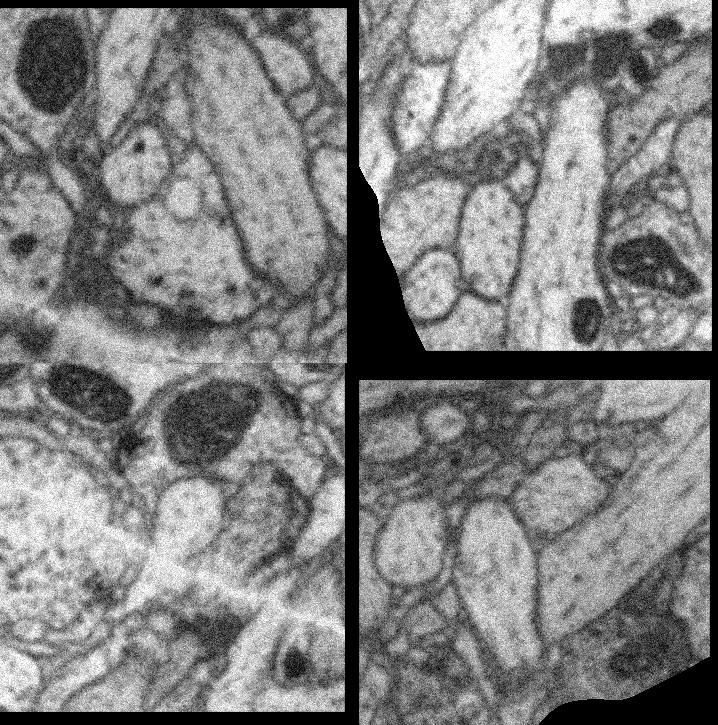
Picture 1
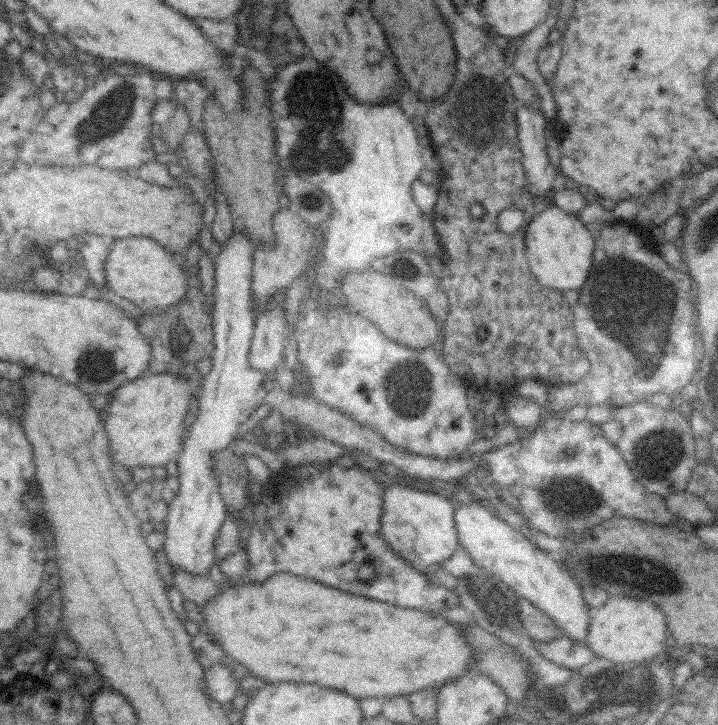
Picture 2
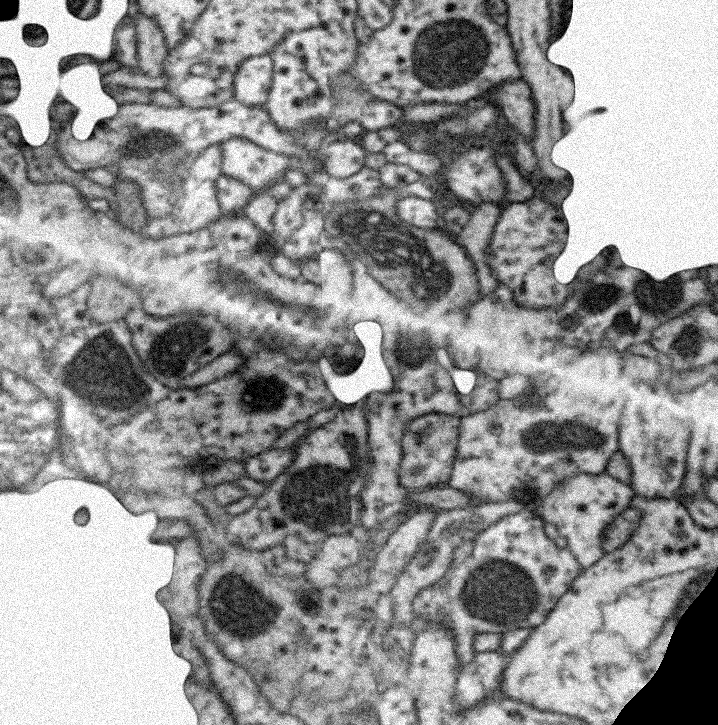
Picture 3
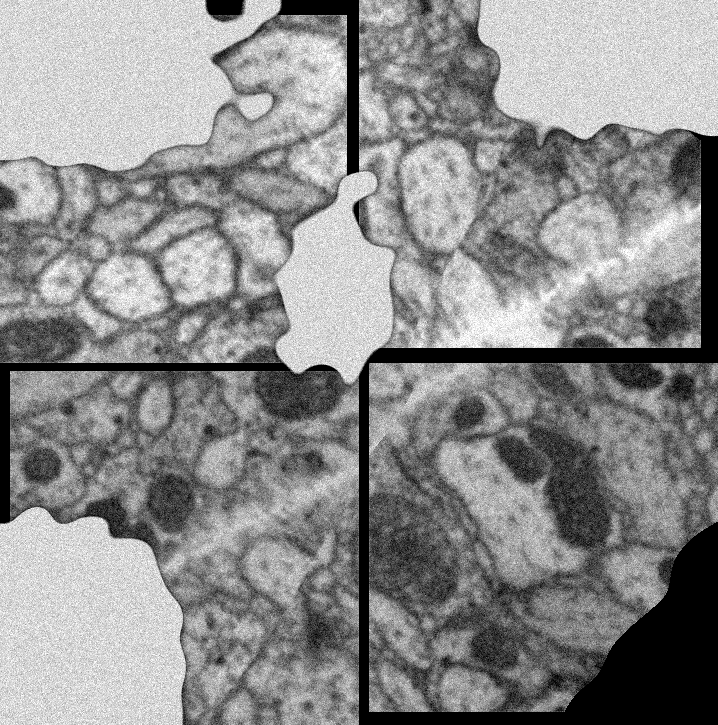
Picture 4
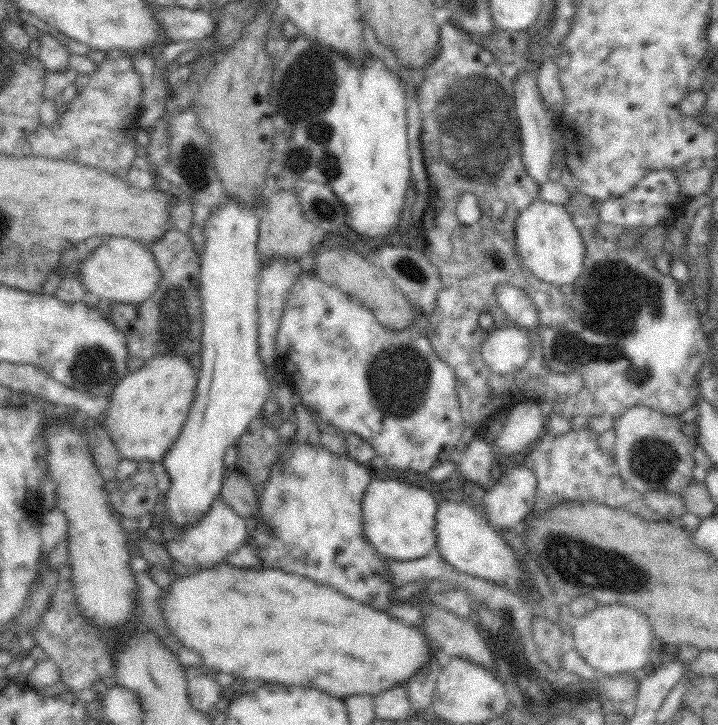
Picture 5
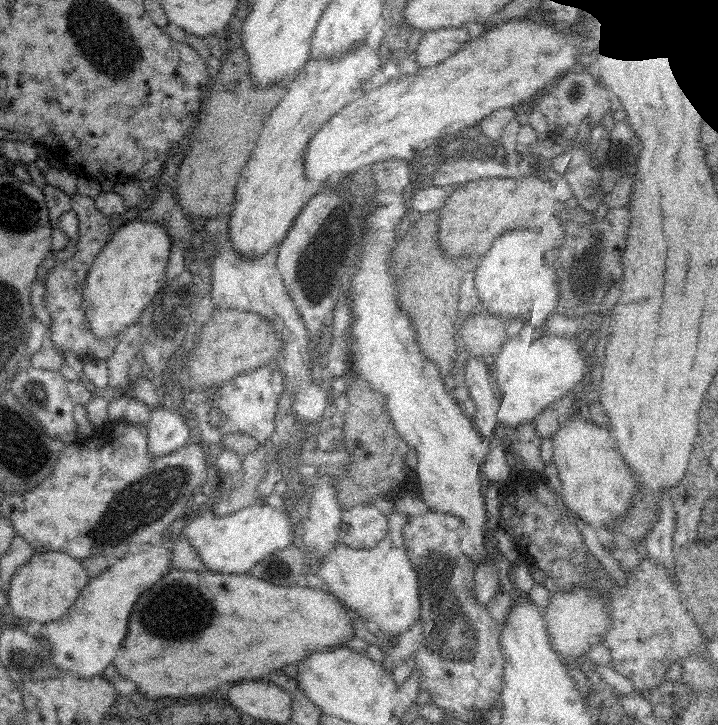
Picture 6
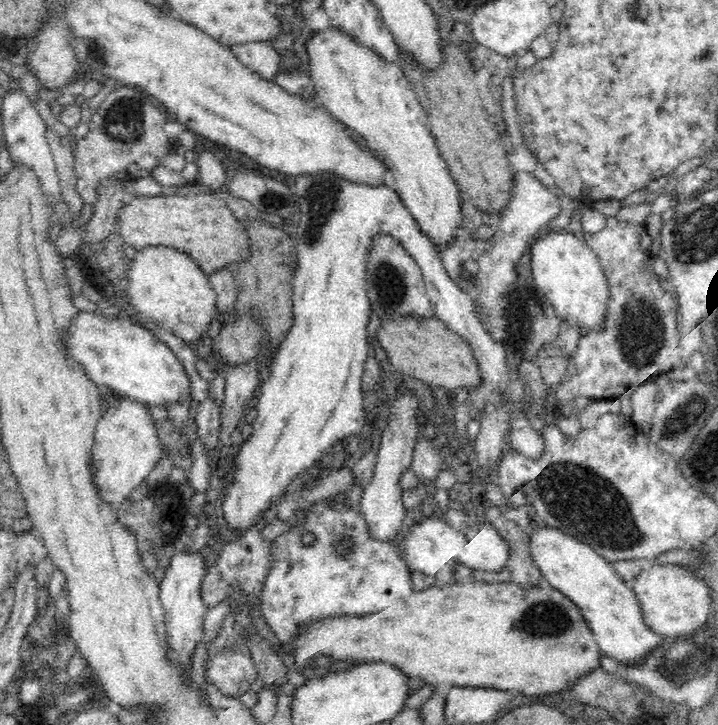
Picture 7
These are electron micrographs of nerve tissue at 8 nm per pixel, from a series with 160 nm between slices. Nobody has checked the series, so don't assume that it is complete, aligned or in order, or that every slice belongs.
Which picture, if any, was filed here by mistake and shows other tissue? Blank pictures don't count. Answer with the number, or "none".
3

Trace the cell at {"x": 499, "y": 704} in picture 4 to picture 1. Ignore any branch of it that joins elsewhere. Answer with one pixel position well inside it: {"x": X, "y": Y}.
{"x": 9, "y": 678}

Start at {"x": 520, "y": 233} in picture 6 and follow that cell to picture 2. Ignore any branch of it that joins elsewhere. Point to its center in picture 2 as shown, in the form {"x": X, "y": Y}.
{"x": 138, "y": 269}

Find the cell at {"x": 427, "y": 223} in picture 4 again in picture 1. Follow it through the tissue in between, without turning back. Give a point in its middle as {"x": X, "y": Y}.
{"x": 554, "y": 495}

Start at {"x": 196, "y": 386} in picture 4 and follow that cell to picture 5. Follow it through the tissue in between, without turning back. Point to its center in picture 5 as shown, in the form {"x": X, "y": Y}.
{"x": 470, "y": 135}

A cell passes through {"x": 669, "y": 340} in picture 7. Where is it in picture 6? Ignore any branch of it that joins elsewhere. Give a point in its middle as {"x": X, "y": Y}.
{"x": 63, "y": 285}

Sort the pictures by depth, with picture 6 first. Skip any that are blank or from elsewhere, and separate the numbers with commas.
6, 7, 1, 2, 5, 4

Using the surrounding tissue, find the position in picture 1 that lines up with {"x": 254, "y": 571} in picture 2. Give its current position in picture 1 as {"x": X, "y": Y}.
{"x": 252, "y": 317}

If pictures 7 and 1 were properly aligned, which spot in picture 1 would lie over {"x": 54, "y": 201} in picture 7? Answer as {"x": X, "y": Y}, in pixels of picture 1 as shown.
{"x": 378, "y": 669}

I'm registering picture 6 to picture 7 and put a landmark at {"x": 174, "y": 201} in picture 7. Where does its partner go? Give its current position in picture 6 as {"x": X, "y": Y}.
{"x": 536, "y": 179}

